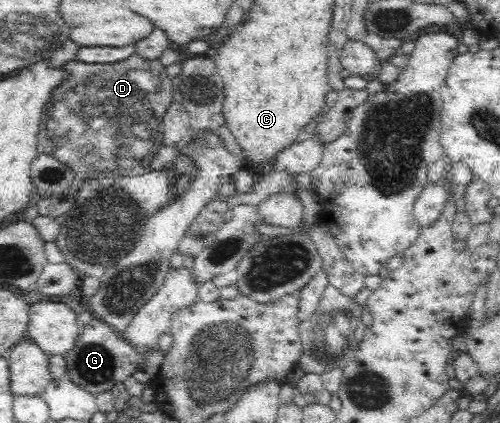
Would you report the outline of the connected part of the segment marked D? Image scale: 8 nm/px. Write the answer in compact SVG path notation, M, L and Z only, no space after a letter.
M135 52L129 59L124 59L120 62L110 63L110 64L98 64L98 63L83 63L82 61L71 60L63 65L68 71L71 71L71 75L67 77L59 85L60 87L51 96L50 103L47 109L44 111L42 116L42 122L39 137L39 153L43 152L49 155L55 156L59 161L69 164L75 170L77 182L82 183L87 178L94 177L109 177L109 179L115 179L116 177L133 177L134 175L141 175L147 171L150 159L153 154L162 146L162 122L161 119L165 115L167 109L172 105L172 78L167 74L165 66L157 59L145 59L145 57L137 54Z

